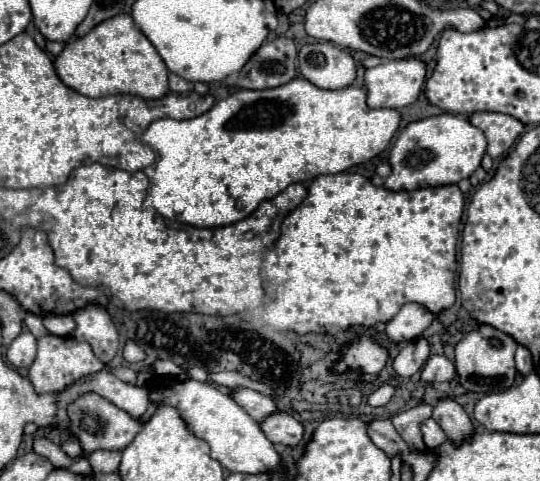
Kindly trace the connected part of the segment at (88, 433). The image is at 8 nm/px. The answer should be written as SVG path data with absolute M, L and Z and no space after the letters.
M88 392L80 398L76 398L72 404L68 404L68 432L72 436L78 438L80 446L82 446L82 456L92 454L94 450L124 450L134 436L144 428L144 420L142 418L132 418L128 412L120 410L118 406L114 406L110 400Z

